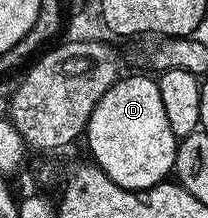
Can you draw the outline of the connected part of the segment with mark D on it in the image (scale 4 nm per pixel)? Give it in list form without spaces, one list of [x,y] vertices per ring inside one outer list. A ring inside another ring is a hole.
[[[127,73],[116,80],[97,101],[87,123],[86,139],[95,166],[130,191],[148,191],[174,172],[177,140],[165,117],[159,84],[147,75]]]

